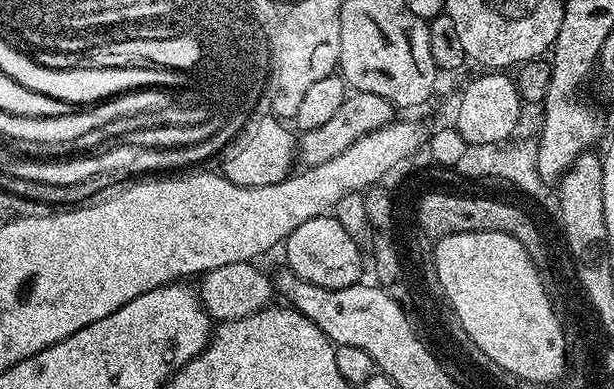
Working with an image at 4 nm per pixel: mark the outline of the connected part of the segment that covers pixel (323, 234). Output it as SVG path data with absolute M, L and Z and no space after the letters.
M329 214L307 220L307 224L299 224L295 232L286 236L283 243L284 250L284 265L303 280L311 280L311 284L319 284L323 288L334 290L355 286L362 281L361 247L348 235L347 228Z

